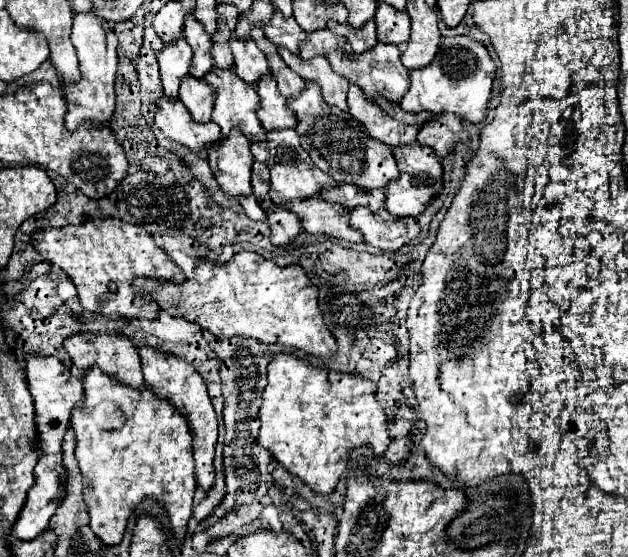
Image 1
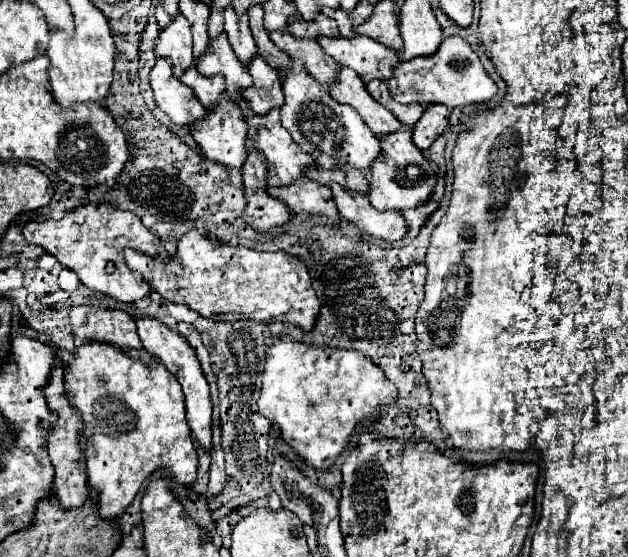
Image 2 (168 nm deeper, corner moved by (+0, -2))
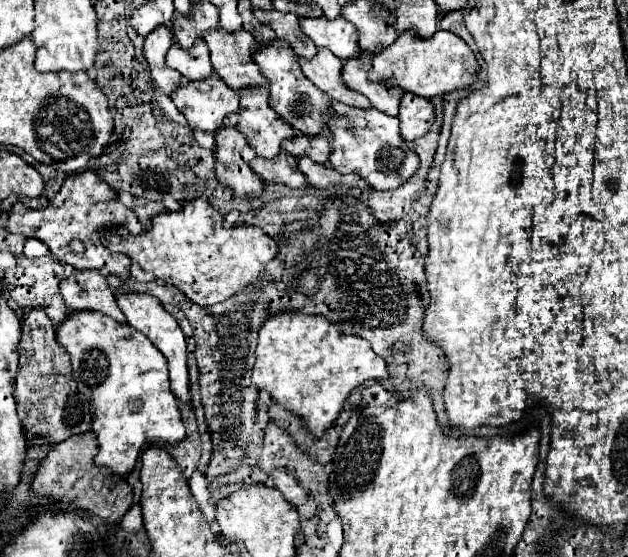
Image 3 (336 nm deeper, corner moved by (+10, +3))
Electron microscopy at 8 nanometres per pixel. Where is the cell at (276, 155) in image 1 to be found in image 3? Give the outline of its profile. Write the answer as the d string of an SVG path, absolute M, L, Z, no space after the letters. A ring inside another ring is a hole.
M267 89L241 91L241 107L229 115L229 125L245 133L247 143L255 149L257 157L275 159L281 151L281 141L295 137L295 131L285 125L269 107Z

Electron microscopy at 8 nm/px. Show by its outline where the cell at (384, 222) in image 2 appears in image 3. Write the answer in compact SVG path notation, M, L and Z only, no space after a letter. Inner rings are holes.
M301 157L297 161L299 169L305 173L309 185L317 187L317 189L329 189L331 185L333 187L353 187L353 189L363 189L363 187L369 187L365 181L361 181L359 177L353 177L353 175L341 175L337 173L333 167L327 167L327 165L319 165L319 163L313 163L311 159L307 157Z

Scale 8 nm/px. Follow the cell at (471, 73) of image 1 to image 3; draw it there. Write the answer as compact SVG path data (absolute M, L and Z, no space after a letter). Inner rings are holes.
M437 31L431 39L419 39L413 33L401 33L397 41L373 55L373 81L381 81L389 87L401 87L403 91L433 99L437 95L451 93L455 89L467 89L479 77L479 63L467 43L451 31Z

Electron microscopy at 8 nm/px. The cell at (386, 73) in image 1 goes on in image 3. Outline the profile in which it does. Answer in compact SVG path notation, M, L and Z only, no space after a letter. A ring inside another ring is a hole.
M299 19L303 33L317 45L329 49L341 61L349 57L359 57L361 49L357 49L357 29L345 19Z

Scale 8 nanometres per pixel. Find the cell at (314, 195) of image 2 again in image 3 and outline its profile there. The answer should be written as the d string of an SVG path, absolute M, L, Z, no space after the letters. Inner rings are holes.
M285 151L279 153L273 161L265 161L261 157L255 157L251 161L253 173L257 173L265 183L279 183L289 189L305 189L309 183L305 175L297 169L297 159L287 155Z

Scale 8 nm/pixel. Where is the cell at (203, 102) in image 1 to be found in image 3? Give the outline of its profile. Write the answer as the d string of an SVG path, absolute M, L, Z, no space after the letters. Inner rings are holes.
M197 41L197 45L193 45L189 51L181 49L175 43L167 53L167 65L171 69L179 71L189 81L199 81L199 79L205 79L213 73L209 49L207 49L205 41Z

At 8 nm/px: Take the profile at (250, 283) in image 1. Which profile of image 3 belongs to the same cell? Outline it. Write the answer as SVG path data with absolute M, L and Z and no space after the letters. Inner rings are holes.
M207 199L183 203L183 209L177 213L163 211L155 215L153 227L137 237L121 227L111 229L103 235L101 243L117 253L129 255L141 269L151 271L159 283L183 291L197 305L215 305L237 295L253 279L261 277L265 265L277 257L277 243L269 235L251 225L225 229L223 217Z

